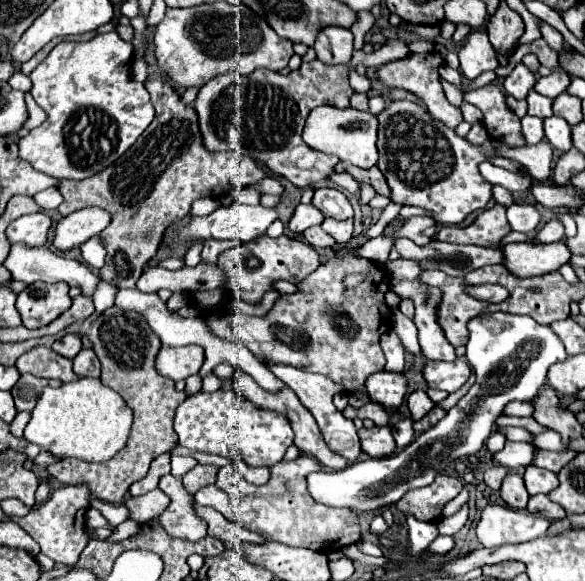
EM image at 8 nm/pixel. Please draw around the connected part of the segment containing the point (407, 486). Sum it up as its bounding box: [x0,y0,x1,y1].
[307,312,567,512]

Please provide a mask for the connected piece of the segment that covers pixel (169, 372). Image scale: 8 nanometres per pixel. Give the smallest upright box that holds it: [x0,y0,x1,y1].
[155,346,205,382]

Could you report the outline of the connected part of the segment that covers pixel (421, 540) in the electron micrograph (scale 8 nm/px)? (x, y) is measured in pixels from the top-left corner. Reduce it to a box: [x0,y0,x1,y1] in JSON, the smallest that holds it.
[407,516,437,554]

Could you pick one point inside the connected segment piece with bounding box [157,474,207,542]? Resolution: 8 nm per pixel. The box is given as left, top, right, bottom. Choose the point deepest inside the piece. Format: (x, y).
(179, 520)

